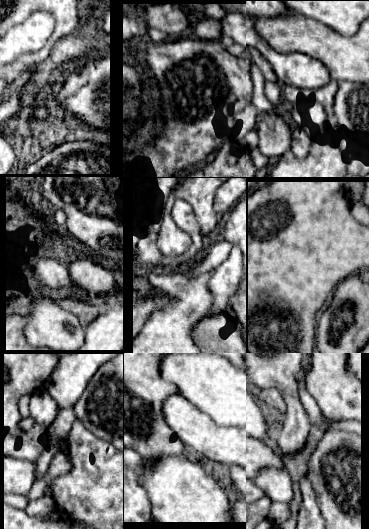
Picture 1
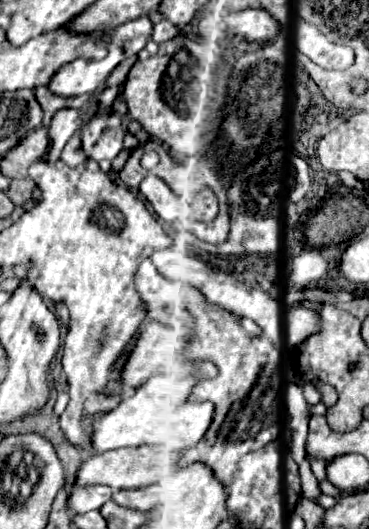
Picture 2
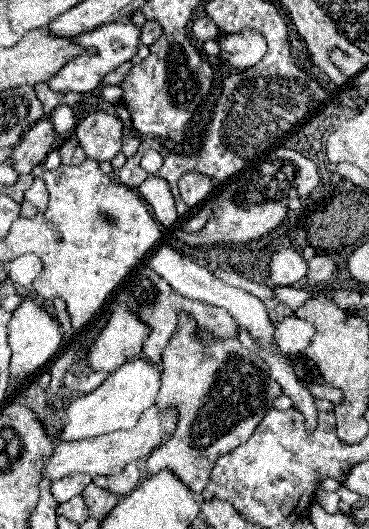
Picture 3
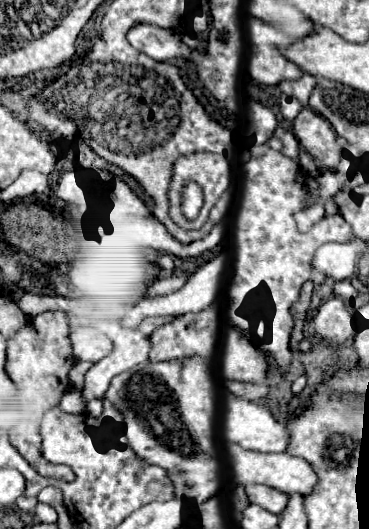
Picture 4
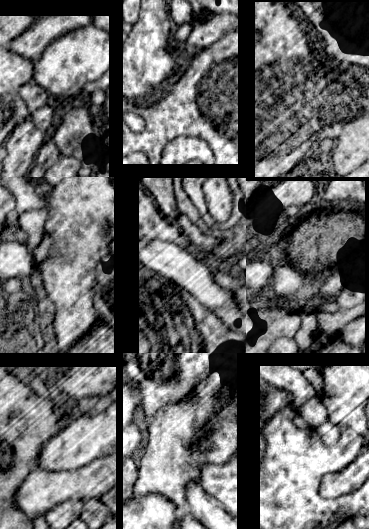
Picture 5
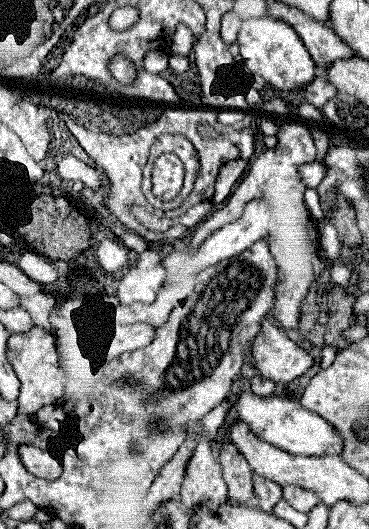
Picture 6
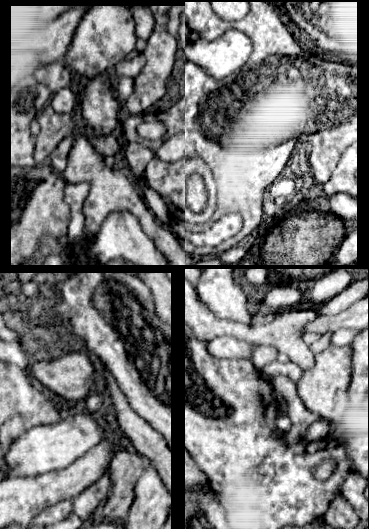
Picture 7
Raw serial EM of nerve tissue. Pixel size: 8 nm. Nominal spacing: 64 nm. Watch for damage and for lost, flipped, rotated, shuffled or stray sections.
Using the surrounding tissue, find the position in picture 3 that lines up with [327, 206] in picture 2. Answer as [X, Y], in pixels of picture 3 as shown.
[337, 204]

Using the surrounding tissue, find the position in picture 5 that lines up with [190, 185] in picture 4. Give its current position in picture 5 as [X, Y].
[217, 186]

